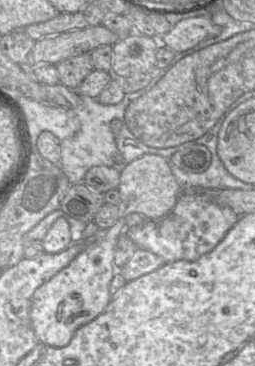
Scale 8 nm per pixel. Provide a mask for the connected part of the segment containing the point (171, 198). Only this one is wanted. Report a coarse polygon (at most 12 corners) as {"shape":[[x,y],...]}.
{"shape":[[147,154],[120,173],[118,219],[158,220],[181,188],[169,161]]}

